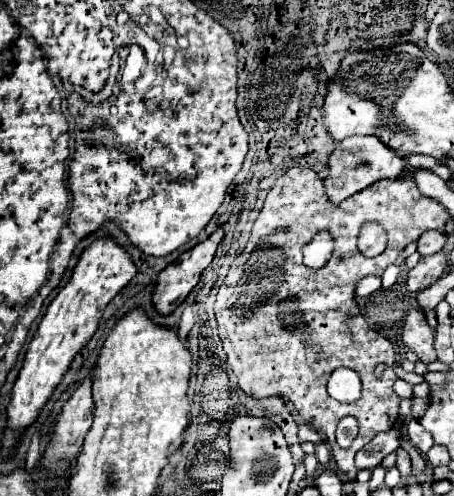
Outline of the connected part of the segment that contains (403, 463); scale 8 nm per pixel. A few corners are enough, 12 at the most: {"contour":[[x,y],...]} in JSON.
{"contour":[[397,448],[397,468],[401,476],[411,478],[411,458]]}

